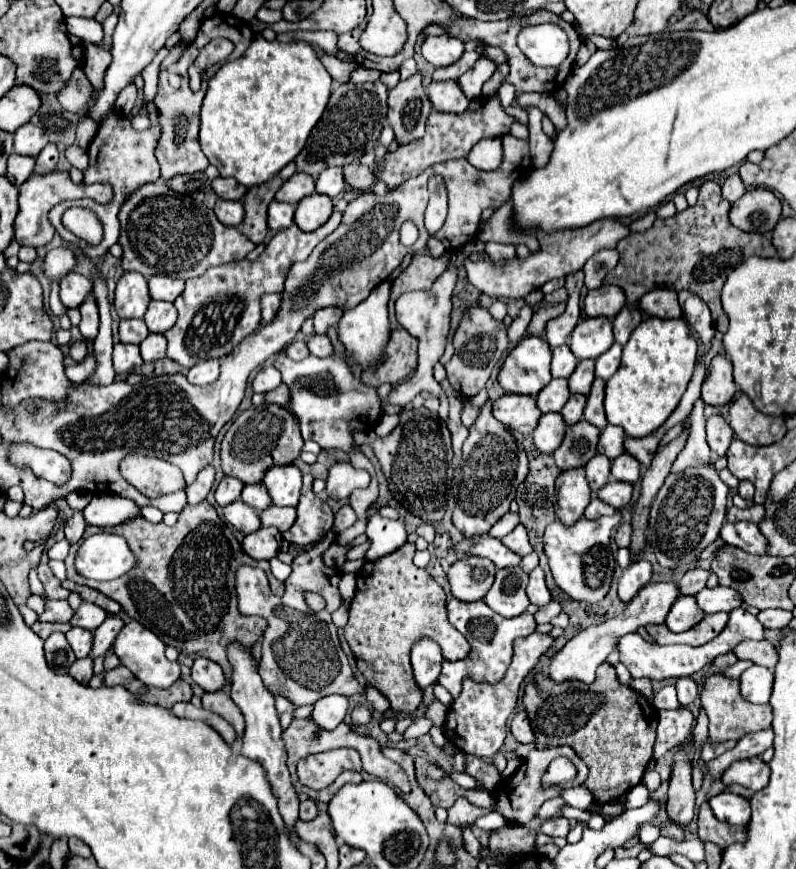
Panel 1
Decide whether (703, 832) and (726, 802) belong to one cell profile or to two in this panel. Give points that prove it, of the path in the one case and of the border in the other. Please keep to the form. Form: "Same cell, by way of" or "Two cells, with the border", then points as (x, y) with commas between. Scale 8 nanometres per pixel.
Two cells, with the border (709, 801), (710, 808), (712, 809), (714, 816), (718, 820), (720, 820), (720, 822), (727, 822), (729, 825), (732, 826), (747, 826)

